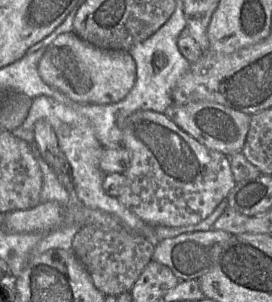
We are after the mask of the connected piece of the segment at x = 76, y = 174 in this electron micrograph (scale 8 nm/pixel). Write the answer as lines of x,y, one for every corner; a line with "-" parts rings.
38,96
32,99
29,113
21,127
25,131
33,133
34,125
39,120
46,121
52,127
57,138
58,147
68,161
74,192
80,202
85,207
98,209
114,215
128,230
141,234
150,241
159,242
163,239
176,237
183,233
211,230
214,222
227,208
229,208
227,201
224,200
207,218
198,224
181,227
169,227
163,225
156,225
156,227
153,227
152,224
144,222
126,209
116,197
111,197
104,192
102,183
105,174
102,172
99,165
104,148
97,140
91,122
85,116
77,113
72,108
57,102
51,97

